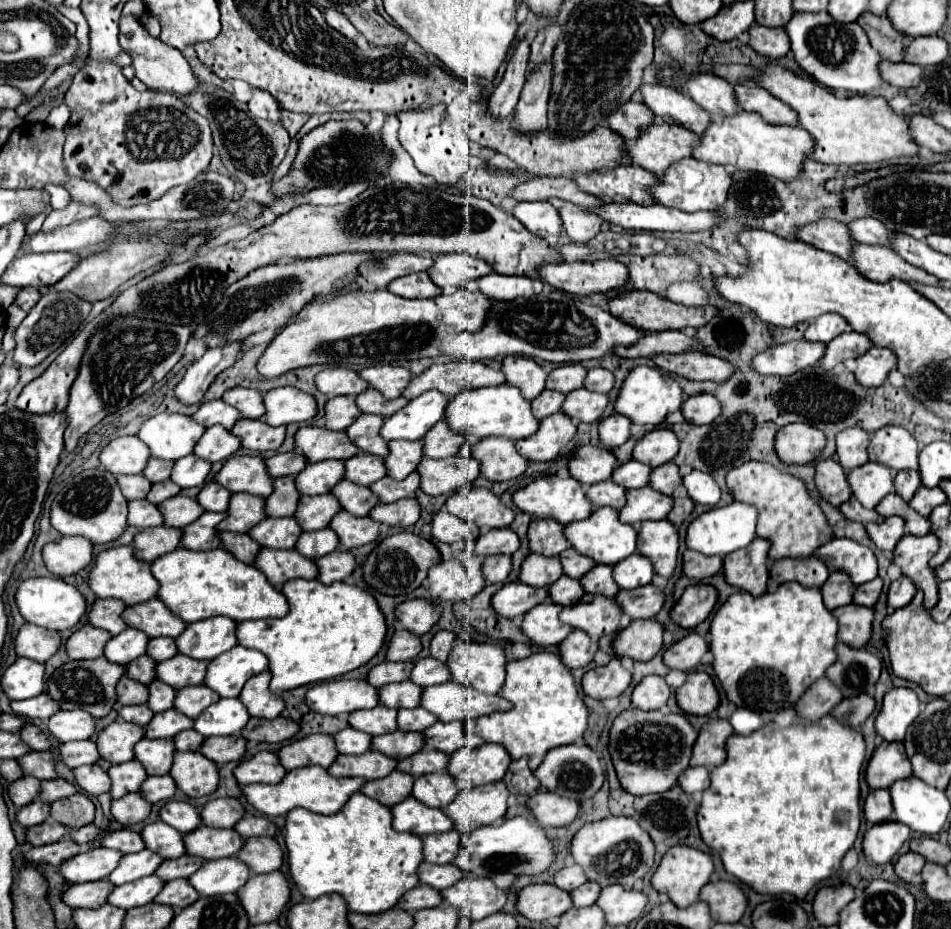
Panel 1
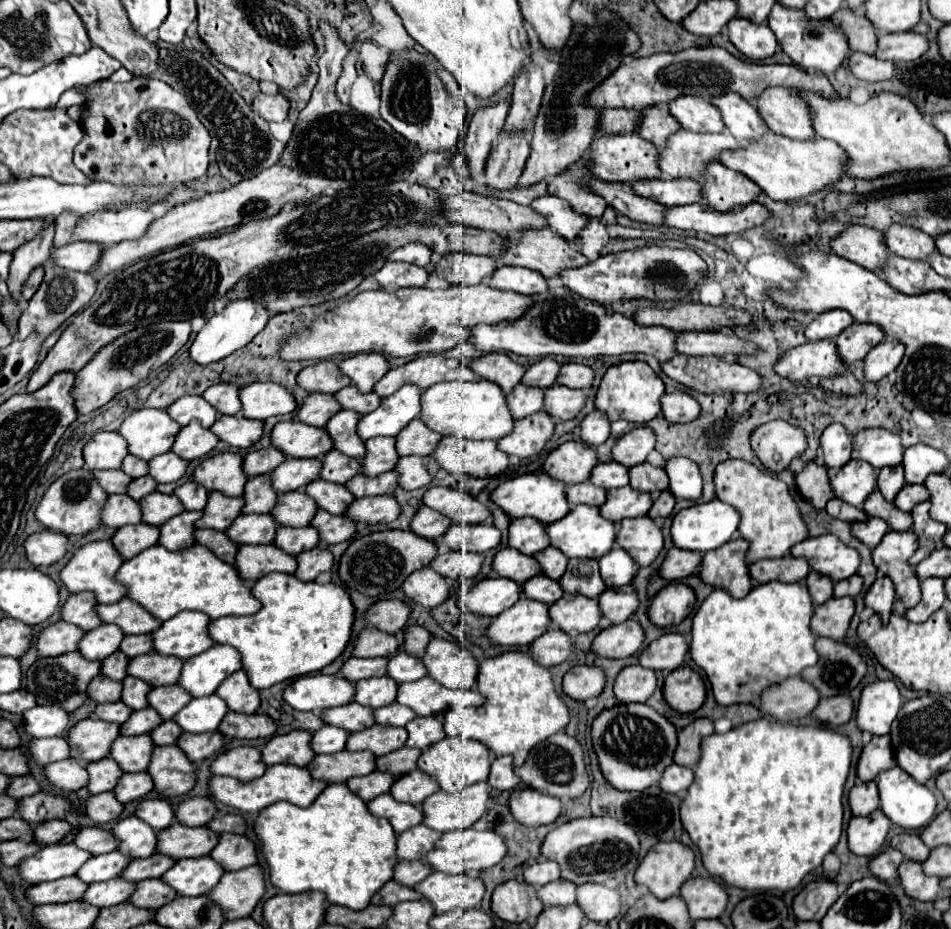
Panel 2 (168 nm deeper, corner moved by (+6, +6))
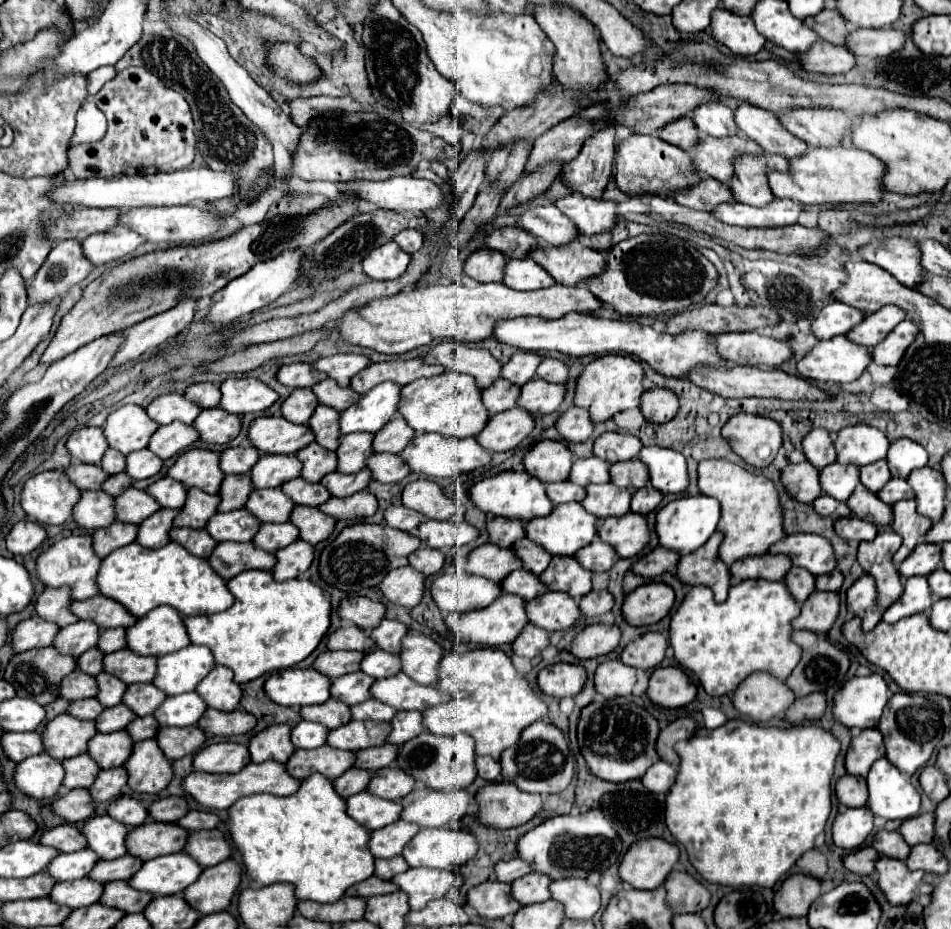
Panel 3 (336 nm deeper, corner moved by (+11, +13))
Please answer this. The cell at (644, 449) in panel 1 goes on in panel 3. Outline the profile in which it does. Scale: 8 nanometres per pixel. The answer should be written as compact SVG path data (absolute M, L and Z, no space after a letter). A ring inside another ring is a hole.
M608 431L600 435L594 443L594 455L608 463L636 459L640 449L642 449L642 441L636 435L616 433L616 431Z

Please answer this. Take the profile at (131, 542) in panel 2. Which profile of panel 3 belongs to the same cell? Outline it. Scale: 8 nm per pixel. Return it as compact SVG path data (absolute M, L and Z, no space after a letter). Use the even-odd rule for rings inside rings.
M114 521L108 529L96 529L92 539L94 539L94 549L98 553L98 557L108 557L112 551L134 543L138 537L138 525L132 523L122 523L122 521Z

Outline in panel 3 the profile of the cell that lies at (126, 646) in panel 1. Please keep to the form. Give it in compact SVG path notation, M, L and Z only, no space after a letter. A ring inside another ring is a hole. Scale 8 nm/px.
M78 621L74 625L60 629L54 647L60 653L80 657L82 653L98 645L98 637L100 637L100 627L94 621Z

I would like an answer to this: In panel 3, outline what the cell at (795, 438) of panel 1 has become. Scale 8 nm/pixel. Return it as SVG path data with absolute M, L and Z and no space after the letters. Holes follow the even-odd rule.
M736 415L724 429L732 449L754 467L768 467L782 447L782 425L760 415Z

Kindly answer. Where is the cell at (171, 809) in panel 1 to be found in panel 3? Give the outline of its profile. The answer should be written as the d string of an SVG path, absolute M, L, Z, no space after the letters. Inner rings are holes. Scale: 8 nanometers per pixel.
M118 797L108 805L108 815L116 817L116 821L124 821L124 825L138 827L148 819L148 809L136 797Z

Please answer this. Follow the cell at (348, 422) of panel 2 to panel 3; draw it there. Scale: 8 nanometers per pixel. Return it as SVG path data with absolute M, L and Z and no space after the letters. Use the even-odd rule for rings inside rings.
M318 405L314 415L308 421L308 427L316 435L316 443L320 443L322 447L326 447L330 451L336 451L340 445L342 433L340 433L338 419L340 419L340 411L326 407L326 405Z

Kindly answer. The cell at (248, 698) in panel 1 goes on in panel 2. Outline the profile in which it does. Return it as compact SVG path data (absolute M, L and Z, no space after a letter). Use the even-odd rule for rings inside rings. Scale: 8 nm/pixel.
M237 670L231 676L227 676L225 682L219 684L215 694L221 700L225 700L229 710L241 712L241 714L253 714L261 702L259 692L253 686L249 686L247 674L243 670Z

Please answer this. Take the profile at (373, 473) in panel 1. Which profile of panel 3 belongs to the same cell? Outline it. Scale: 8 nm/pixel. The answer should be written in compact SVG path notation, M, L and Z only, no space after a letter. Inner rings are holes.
M310 443L308 447L300 449L298 453L298 459L302 461L304 469L302 469L302 477L306 481L312 481L312 483L318 483L324 475L336 471L336 453L334 451L328 451L316 443Z

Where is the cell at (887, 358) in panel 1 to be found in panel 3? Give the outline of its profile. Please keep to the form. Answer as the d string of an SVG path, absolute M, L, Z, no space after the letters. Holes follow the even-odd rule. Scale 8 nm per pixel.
M904 319L888 333L884 341L880 341L870 349L872 361L878 365L898 365L900 357L904 355L904 349L912 343L912 337L916 337L916 325Z

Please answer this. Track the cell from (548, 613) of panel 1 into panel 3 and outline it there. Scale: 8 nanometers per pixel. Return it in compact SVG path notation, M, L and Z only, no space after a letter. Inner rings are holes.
M504 593L504 597L500 597L500 601L494 601L486 609L458 615L458 619L446 617L446 623L454 631L454 635L458 635L464 643L498 647L498 645L504 645L504 643L512 643L522 633L522 629L528 625L526 601L522 597L518 597L518 595Z

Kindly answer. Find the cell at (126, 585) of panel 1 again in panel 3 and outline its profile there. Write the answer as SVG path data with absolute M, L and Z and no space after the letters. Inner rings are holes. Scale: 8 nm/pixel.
M72 535L72 537L64 537L64 539L56 541L36 559L36 573L46 583L46 587L68 585L72 589L72 599L90 599L90 597L98 595L96 575L98 575L100 563L102 563L102 559L96 557L96 551L92 547L92 537L90 535Z

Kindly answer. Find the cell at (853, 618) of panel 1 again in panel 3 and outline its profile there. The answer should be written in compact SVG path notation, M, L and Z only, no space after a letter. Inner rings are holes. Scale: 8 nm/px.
M814 591L812 597L808 597L808 601L804 601L802 613L794 621L792 627L826 635L838 617L838 607L840 607L838 593Z

